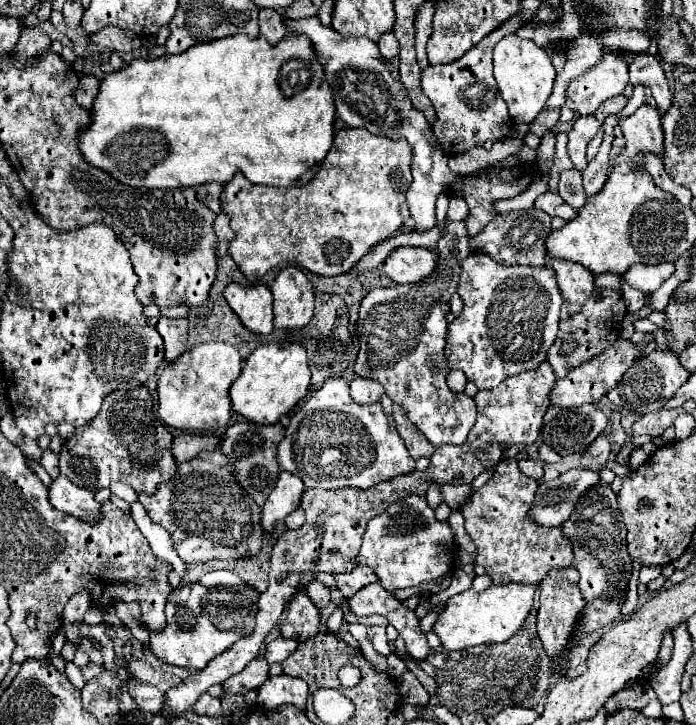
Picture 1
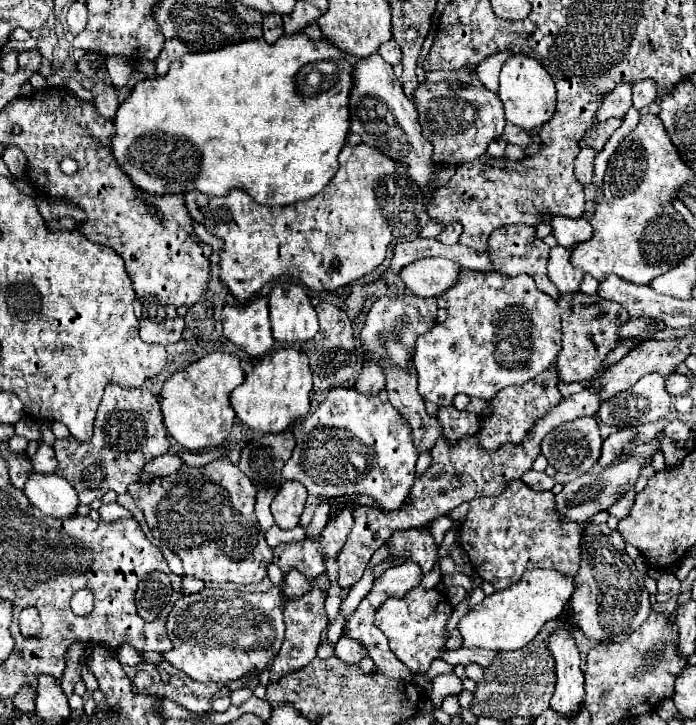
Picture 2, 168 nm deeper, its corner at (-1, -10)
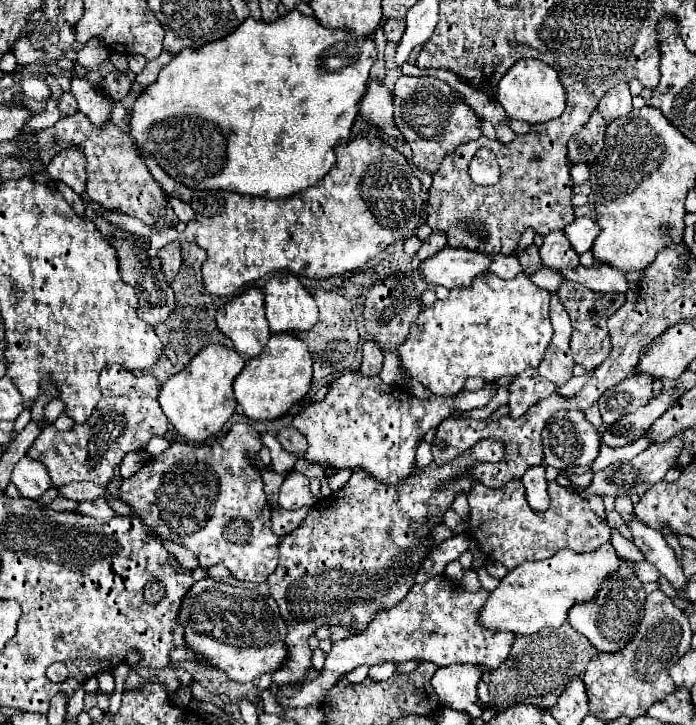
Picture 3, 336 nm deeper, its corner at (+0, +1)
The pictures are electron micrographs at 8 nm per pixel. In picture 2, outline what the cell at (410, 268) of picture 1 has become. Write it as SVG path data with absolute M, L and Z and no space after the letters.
M420 259L400 271L404 285L418 297L438 297L458 283L460 265L444 259Z

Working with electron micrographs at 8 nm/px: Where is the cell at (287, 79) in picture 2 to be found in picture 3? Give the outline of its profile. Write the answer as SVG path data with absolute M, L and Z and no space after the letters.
M297 10L287 12L283 18L279 18L273 24L247 18L233 34L209 42L197 50L183 48L167 66L161 68L159 78L155 84L145 88L133 108L129 118L129 134L137 144L137 150L141 156L153 156L157 164L177 182L185 184L191 190L233 190L239 194L249 196L261 196L261 198L287 198L293 196L313 184L317 184L333 166L335 166L335 144L347 144L351 138L351 126L357 118L357 102L361 100L365 88L369 70L373 66L375 58L375 44L373 38L353 38L345 34L341 38L341 30L325 28L319 24L319 20L299 14Z

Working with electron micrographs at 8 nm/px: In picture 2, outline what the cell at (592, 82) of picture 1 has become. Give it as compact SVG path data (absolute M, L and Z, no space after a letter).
M624 83L604 97L604 101L596 113L596 119L598 121L606 121L610 117L624 119L624 115L630 107L632 107L632 87Z

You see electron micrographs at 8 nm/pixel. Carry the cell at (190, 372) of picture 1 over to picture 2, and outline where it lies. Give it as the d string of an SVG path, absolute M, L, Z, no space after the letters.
M210 353L190 367L174 373L162 387L160 407L168 433L188 451L208 451L220 447L234 425L234 409L228 395L244 381L240 359L228 353Z

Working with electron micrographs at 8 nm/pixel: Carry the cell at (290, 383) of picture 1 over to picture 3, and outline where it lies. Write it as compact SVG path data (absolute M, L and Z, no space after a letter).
M271 334L263 352L251 358L233 382L237 404L249 420L275 420L301 402L311 386L313 360L307 344L293 334Z

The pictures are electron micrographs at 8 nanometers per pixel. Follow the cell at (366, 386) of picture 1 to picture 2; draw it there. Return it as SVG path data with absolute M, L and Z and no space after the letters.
M364 361L364 369L358 375L356 389L364 395L378 395L386 385L386 375L376 361Z

